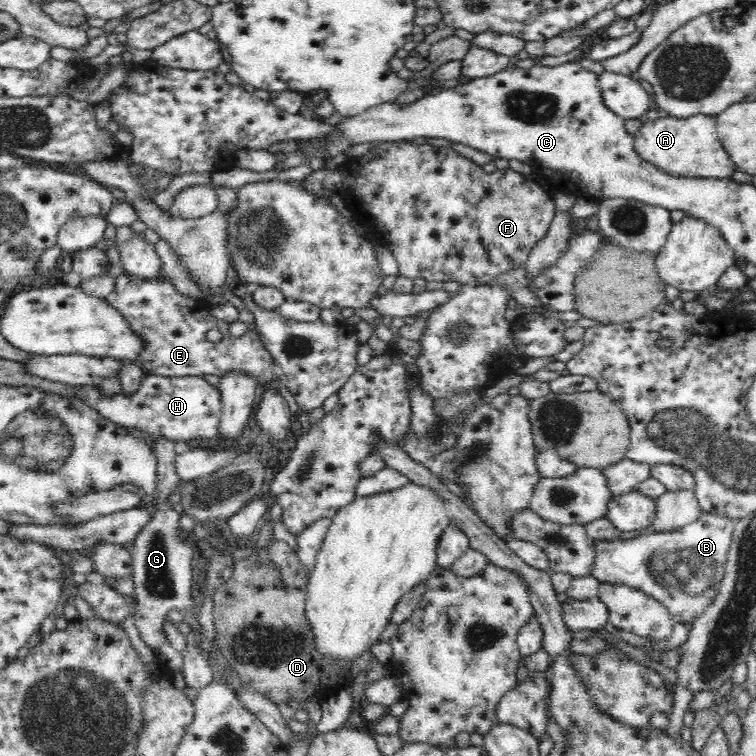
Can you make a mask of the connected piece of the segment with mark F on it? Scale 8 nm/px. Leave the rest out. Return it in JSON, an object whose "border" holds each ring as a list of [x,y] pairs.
{"border":[[[409,141],[378,143],[362,157],[338,161],[338,167],[334,172],[325,168],[313,171],[302,180],[302,185],[308,191],[316,193],[318,197],[324,199],[330,199],[330,196],[334,193],[336,196],[340,196],[347,205],[347,209],[351,210],[354,220],[361,224],[368,236],[382,242],[392,251],[399,266],[399,274],[412,280],[425,278],[427,281],[436,280],[436,282],[442,281],[444,283],[446,281],[458,281],[464,285],[492,284],[502,272],[527,262],[531,249],[546,236],[555,216],[553,196],[546,191],[544,186],[526,178],[525,173],[518,173],[510,168],[505,171],[497,170],[494,173],[486,173],[482,169],[482,165],[476,164],[468,157],[461,156],[451,147],[436,147],[434,143],[420,144],[420,146]]]}

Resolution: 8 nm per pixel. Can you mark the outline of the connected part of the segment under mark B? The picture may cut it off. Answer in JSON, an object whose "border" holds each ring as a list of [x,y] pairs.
{"border":[[[702,511],[694,522],[677,531],[662,532],[650,527],[644,534],[632,539],[596,541],[597,552],[591,576],[599,583],[624,584],[636,591],[640,590],[667,607],[674,623],[693,624],[717,598],[721,580],[725,576],[735,523],[732,519]]]}

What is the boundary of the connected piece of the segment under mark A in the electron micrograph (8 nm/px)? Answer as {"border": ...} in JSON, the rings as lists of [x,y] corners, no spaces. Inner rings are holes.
{"border":[[[705,115],[684,119],[668,116],[644,122],[640,131],[633,135],[636,153],[670,176],[717,179],[732,177],[737,168],[728,152],[722,148],[716,124],[716,117]]]}

